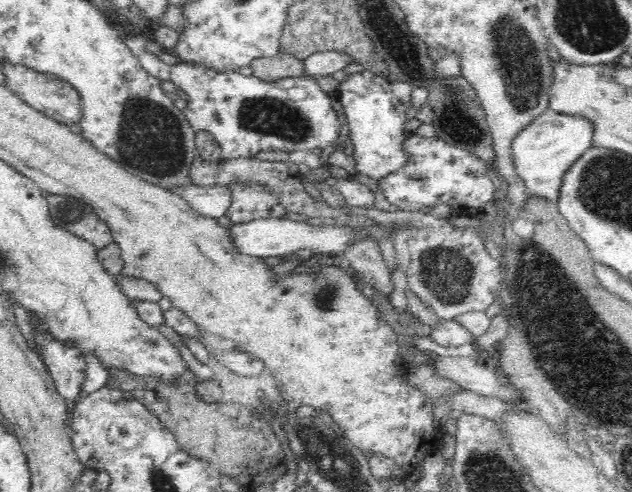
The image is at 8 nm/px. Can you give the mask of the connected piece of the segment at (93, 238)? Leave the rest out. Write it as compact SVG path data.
M49 193L46 201L49 216L67 232L74 234L96 249L114 242L110 228L83 200Z

